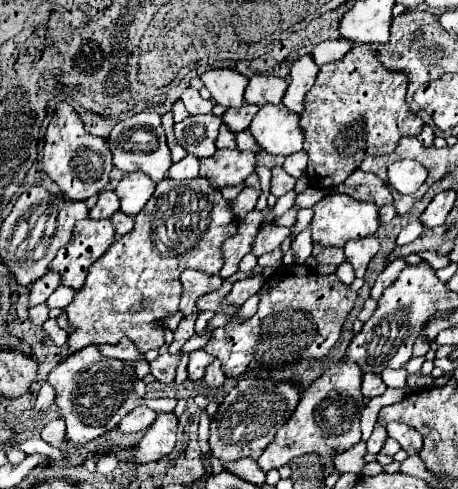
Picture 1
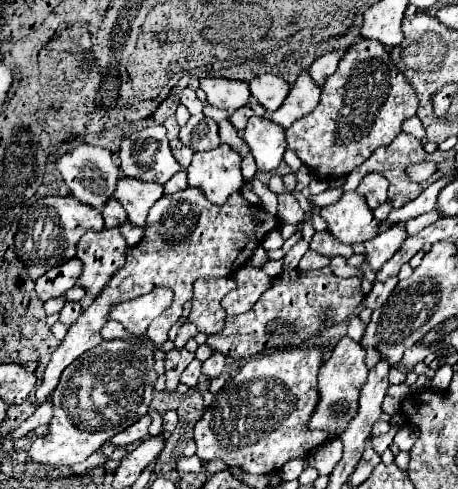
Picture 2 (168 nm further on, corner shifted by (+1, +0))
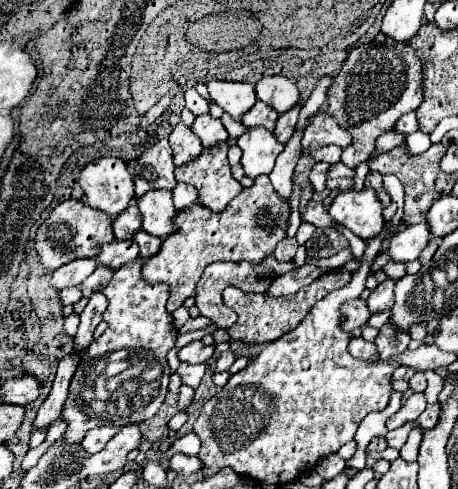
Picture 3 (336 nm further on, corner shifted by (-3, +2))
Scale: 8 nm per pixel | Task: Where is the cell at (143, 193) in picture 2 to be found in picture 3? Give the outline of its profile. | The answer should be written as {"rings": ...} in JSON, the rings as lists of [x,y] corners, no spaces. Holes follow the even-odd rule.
{"rings":[[[169,190],[147,192],[137,200],[137,206],[143,214],[143,230],[149,232],[151,236],[165,240],[167,236],[177,232],[175,224],[177,210],[173,206]]]}

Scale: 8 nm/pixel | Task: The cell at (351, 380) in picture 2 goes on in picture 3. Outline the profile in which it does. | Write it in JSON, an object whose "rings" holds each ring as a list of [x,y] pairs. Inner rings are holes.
{"rings":[[[351,338],[351,342],[349,342],[349,352],[351,352],[351,356],[363,360],[379,359],[377,346],[375,346],[373,342],[363,340],[363,338]]]}

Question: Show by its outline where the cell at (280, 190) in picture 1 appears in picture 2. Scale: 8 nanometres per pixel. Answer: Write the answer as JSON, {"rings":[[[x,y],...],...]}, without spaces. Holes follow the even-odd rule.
{"rings":[[[291,192],[277,194],[279,198],[279,218],[285,220],[287,224],[297,224],[303,220],[303,210],[299,208],[295,196]]]}

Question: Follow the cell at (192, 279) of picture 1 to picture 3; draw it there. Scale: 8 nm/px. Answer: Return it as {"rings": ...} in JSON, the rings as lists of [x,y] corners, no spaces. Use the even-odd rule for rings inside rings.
{"rings":[[[213,262],[213,264],[209,264],[209,266],[205,268],[205,272],[203,272],[203,276],[201,276],[199,284],[197,284],[197,294],[195,294],[195,300],[197,300],[197,302],[195,302],[195,304],[197,304],[199,312],[201,312],[205,318],[209,318],[211,322],[215,322],[219,328],[229,328],[229,326],[237,320],[237,314],[223,304],[223,298],[221,298],[223,290],[225,290],[227,286],[237,286],[237,288],[241,288],[241,290],[253,290],[253,292],[261,292],[261,294],[263,294],[265,288],[269,288],[269,282],[273,282],[273,276],[275,276],[275,272],[273,272],[271,268],[267,268],[267,266],[263,266],[263,264]]]}

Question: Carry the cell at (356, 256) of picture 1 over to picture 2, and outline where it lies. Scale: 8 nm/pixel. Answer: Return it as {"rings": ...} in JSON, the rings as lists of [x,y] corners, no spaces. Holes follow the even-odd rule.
{"rings":[[[391,226],[385,232],[379,232],[375,238],[365,242],[365,262],[371,266],[371,270],[379,270],[385,260],[389,260],[407,238],[407,232],[403,226]]]}

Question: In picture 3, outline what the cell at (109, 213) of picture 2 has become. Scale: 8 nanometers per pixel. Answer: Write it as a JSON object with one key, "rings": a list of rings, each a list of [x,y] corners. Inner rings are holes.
{"rings":[[[131,202],[131,206],[113,220],[113,230],[117,240],[133,238],[141,230],[141,212],[135,202]]]}

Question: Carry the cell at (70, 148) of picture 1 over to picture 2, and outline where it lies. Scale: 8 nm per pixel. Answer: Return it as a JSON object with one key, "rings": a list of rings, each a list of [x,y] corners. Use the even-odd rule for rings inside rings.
{"rings":[[[79,144],[73,152],[67,152],[67,154],[59,156],[55,160],[55,168],[61,172],[65,184],[69,186],[71,194],[79,202],[89,204],[89,206],[99,208],[99,210],[107,202],[107,198],[113,194],[117,178],[119,178],[119,168],[113,164],[111,152],[101,148],[101,146],[93,146],[93,144]]]}

